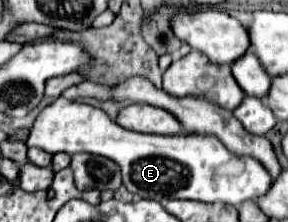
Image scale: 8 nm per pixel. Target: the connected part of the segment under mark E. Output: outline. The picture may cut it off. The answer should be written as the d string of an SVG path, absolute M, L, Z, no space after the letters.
M59 96L47 106L35 120L29 138L28 148L39 147L51 154L87 152L105 156L119 164L123 186L141 198L157 200L167 204L171 198L197 200L197 202L223 202L239 206L245 200L257 200L271 186L271 174L251 156L235 156L223 148L215 136L199 134L141 134L121 128L101 108L77 104Z

